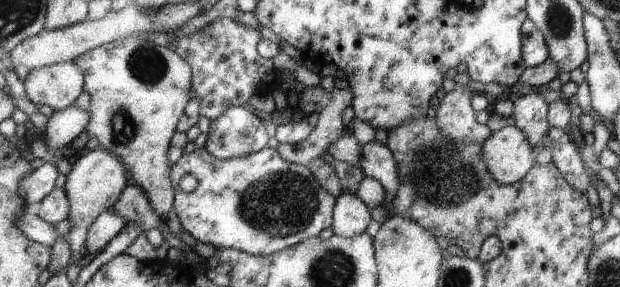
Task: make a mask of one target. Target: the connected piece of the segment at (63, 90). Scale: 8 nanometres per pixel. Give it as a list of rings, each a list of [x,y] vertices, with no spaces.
[[[68,61],[65,63],[58,62],[57,64],[35,68],[29,71],[27,79],[23,82],[27,98],[37,107],[48,105],[54,112],[71,107],[79,95],[85,91],[84,88],[84,73],[76,62]]]

